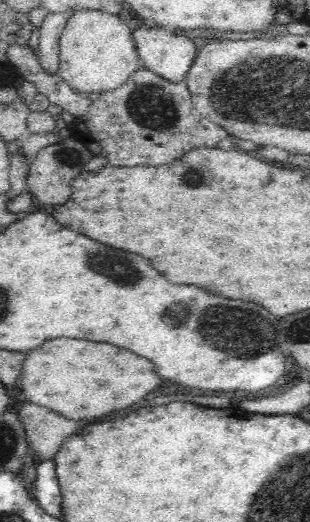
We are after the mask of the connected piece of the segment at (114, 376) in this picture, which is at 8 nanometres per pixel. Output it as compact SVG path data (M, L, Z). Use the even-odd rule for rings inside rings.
M53 339L51 343L26 353L17 399L45 405L71 421L119 415L119 411L143 401L163 383L153 361L111 343Z

